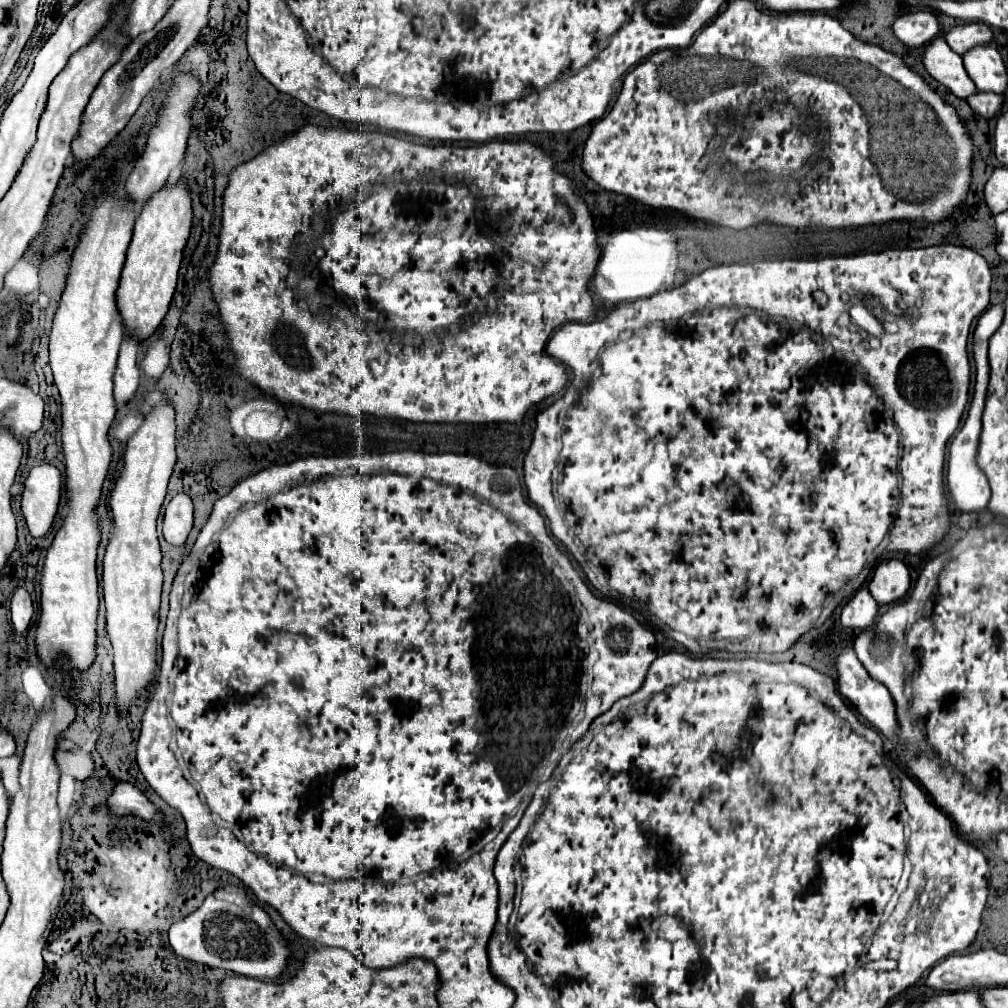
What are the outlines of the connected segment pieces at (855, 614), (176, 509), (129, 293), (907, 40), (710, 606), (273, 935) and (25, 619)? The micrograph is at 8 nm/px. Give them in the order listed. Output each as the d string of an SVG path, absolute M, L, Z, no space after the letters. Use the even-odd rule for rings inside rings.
M860 589L842 609L842 625L848 629L864 631L870 627L870 623L876 621L878 615L878 603L872 599L872 595L866 589Z
M184 493L170 499L164 511L162 535L170 545L184 545L188 533L192 531L192 499Z
M184 179L168 183L156 191L148 203L142 207L132 243L126 255L126 265L122 269L122 279L118 287L118 309L124 321L124 329L138 339L146 339L156 331L168 313L172 295L176 291L178 269L182 261L182 251L192 227L192 201Z
M914 11L898 17L894 21L896 37L908 47L922 47L938 35L938 19L930 11Z
M940 244L940 245L934 245L934 247L924 247L924 248L906 248L906 249L898 249L898 248L896 248L896 249L894 249L894 247L891 247L891 248L890 248L890 249L885 249L885 250L883 250L883 251L880 251L880 253L866 253L866 255L851 255L851 256L832 256L832 257L830 257L830 256L828 256L828 257L825 257L825 258L821 258L821 259L806 259L806 260L805 260L805 259L776 259L776 261L756 261L756 263L746 263L746 265L738 265L738 263L734 263L734 265L716 265L716 267L710 267L710 269L706 269L706 271L704 271L704 273L700 273L700 275L696 275L696 277L692 277L692 279L690 279L690 281L686 281L686 283L684 283L684 285L680 285L680 287L676 287L676 289L670 289L670 291L662 291L662 293L656 293L656 295L654 295L654 297L650 297L650 299L640 299L640 301L634 301L634 303L620 303L620 305L616 305L616 307L614 307L614 309L612 309L612 311L610 311L610 313L608 313L608 315L606 315L606 317L604 317L604 319L600 319L600 321L592 321L592 323L566 323L566 325L564 325L564 327L560 327L560 329L558 329L558 331L556 331L556 333L554 333L554 337L552 337L552 339L550 339L550 343L548 343L548 347L546 347L546 351L548 351L548 355L550 355L550 357L554 357L554 359L558 359L558 361L562 361L562 363L564 363L564 365L566 365L566 367L570 367L570 369L572 369L572 375L574 375L574 377L572 377L572 381L570 381L570 387L568 387L568 391L566 391L566 395L564 395L564 396L563 396L563 397L562 397L562 398L561 398L561 399L559 399L559 400L557 400L557 401L556 401L556 402L554 402L554 403L553 403L553 404L552 404L552 405L551 405L551 406L550 406L550 407L548 407L548 408L547 408L547 409L545 409L545 410L543 410L543 411L541 411L541 412L539 412L539 413L538 413L538 414L537 414L537 415L536 415L536 428L535 428L535 432L534 432L534 437L533 437L533 441L532 441L532 444L531 444L531 445L530 445L530 449L528 449L528 453L526 453L526 457L524 457L524 485L526 485L526 495L528 495L528 499L530 499L530 501L532 501L532 503L534 503L534 505L538 505L538 507L540 507L540 509L544 509L544 515L546 515L546 517L548 517L548 519L550 519L550 531L552 531L552 535L554 535L554 537L556 537L556 539L558 539L558 541L560 541L560 543L562 543L562 545L564 545L564 547L566 547L566 549L568 549L568 551L570 551L570 555L572 555L572 557L574 557L574 559L576 559L576 561L578 561L578 565L580 565L580 569L582 569L582 571L584 571L584 575L585 575L585 578L586 578L586 580L587 580L587 581L588 581L588 583L589 583L589 584L591 584L591 586L594 586L594 587L596 587L596 589L598 589L598 591L600 591L600 593L604 593L604 595L609 595L609 596L608 596L608 597L609 597L609 598L611 598L611 599L612 599L612 600L614 600L614 599L615 599L615 600L614 600L614 601L616 601L616 598L617 598L617 597L618 597L618 598L617 598L617 600L618 600L618 599L619 599L619 601L618 601L618 603L621 603L621 604L623 604L623 605L626 605L626 607L632 607L632 609L634 609L634 611L638 611L638 613L640 613L640 615L642 615L642 617L644 617L644 619L646 619L646 621L648 621L648 623L650 623L650 625L652 625L652 627L656 627L656 629L662 629L662 631L664 631L664 627L666 627L666 629L668 629L668 631L674 631L674 633L680 633L680 635L686 635L686 639L688 639L688 649L687 649L687 650L688 650L688 651L689 651L689 653L691 653L691 654L692 654L692 655L694 655L694 656L700 656L700 655L702 655L702 656L705 656L705 655L706 655L706 654L708 654L708 653L709 653L709 652L711 652L711 651L725 651L725 652L728 652L728 653L742 653L742 652L744 652L744 653L752 653L752 651L753 651L753 654L771 654L771 653L782 653L782 651L788 651L788 647L792 647L792 645L794 645L794 643L796 643L796 641L798 641L798 639L800 639L800 637L802 637L802 635L804 635L804 633L806 633L806 631L808 631L808 629L812 629L812 627L818 627L818 625L820 625L820 623L824 623L824 621L826 621L826 619L828 619L828 617L830 617L830 615L832 615L832 611L834 611L834 609L836 609L836 607L838 607L838 605L840 605L840 603L842 603L842 601L844 601L844 599L850 599L850 597L852 597L852 595L854 595L854 593L856 593L856 591L858 591L858 589L860 589L860 587L862 587L862 583L864 583L864 582L865 582L865 581L866 581L866 578L867 578L867 577L868 577L868 571L870 571L870 569L872 569L872 567L874 567L874 561L878 561L878 555L874 555L874 551L876 551L876 549L878 549L878 545L880 545L880 539L884 539L884 535L888 535L888 541L890 541L890 543L888 543L888 545L886 545L886 549L888 549L888 551L890 551L890 553L906 553L906 555L920 555L920 553L924 553L924 551L928 551L928 549L932 549L932 547L934 547L934 545L936 545L936 543L940 543L940 541L942 541L942 539L944 539L944 537L946 537L946 535L948 535L948 531L950 531L950 519L952 519L952 511L948 511L948 501L946 501L946 495L944 495L944 479L942 479L942 469L944 469L944 453L946 453L946 441L948 441L948 439L950 439L950 435L952 435L952 433L954 433L954 431L956 431L956 429L958 429L958 425L960 425L960 417L962 417L962 411L964 411L964 407L966 407L966 401L968 401L968 385L970 385L970 363L968 363L968 351L966 351L966 341L968 341L968 335L970 335L970 325L972 325L972 321L974 321L974 319L976 319L976 317L978 317L978 315L980 315L980 313L982 313L982 311L984 311L984 309L986 309L986 307L988 307L988 301L990 301L990 285L991 285L991 283L992 283L992 273L991 273L991 269L990 269L990 267L988 267L988 263L986 263L986 259L984 259L984 257L982 257L982 255L978 255L978 253L976 253L976 251L972 251L972 249L968 249L968 247L960 247L960 245L951 245L951 244ZM848 293L850 293L850 295L856 295L856 296L858 296L858 297L859 297L859 298L860 298L860 297L864 297L864 298L863 298L863 299L865 299L865 298L866 298L866 297L870 297L870 295L878 295L878 299L880 299L880 303L882 303L882 307L884 307L884 309L886 309L886 311L888 311L888 313L892 313L892 315L896 315L896 317L902 317L902 319L904 319L904 323L900 323L900 331L898 331L898 333L896 333L896 335L884 335L884 337L882 337L882 339L880 339L880 341L882 341L882 345L880 345L880 349L870 349L870 347L866 347L866 349L856 349L856 351L852 351L852 347L850 347L850 345L848 345L848 343L844 343L844 341L842 341L842 339L840 339L840 337L838 337L838 330L839 330L839 331L840 331L840 329L838 329L838 327L836 327L836 321L838 321L838 325L840 325L840 327L849 327L849 323L850 323L850 319L849 319L849 318L850 318L850 317L849 317L849 313L848 313L848 305L846 305L846 303L844 303L844 295L848 295L848 297L850 297L850 296L849 296L849 294L848 294ZM744 307L752 307L752 309L758 309L758 311L764 311L764 313L768 313L768 315L782 315L782 317L788 317L788 318L787 318L787 319L781 319L781 318L780 318L780 319L778 319L778 320L776 320L776 319L773 319L773 318L772 318L772 319L771 319L771 318L769 318L769 317L768 317L768 315L756 315L756 311L744 311ZM557 457L558 457L558 465L562 465L562 471L560 471L560 473L562 473L562 477L560 477L560 476L559 476L559 475L557 475L557 474L556 474L556 473L557 473L557 469L556 469L556 466L555 466L555 461L556 461L556 459L557 459ZM898 467L900 467L900 475L902 475L902 491L900 491L900 487L898 487Z
M232 885L220 887L212 895L208 895L202 907L186 919L174 923L168 935L170 945L178 957L260 981L278 979L290 959L288 943L280 935L268 913L260 905L252 903L242 887Z
M18 587L16 593L12 595L10 613L12 613L12 625L14 625L16 633L24 633L28 629L28 625L30 625L32 615L34 615L32 599L30 599L30 595L28 595L28 591L24 587Z

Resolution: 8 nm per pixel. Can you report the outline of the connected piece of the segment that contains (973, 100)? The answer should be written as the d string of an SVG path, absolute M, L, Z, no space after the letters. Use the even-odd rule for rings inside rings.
M976 93L976 95L970 95L966 101L978 115L986 119L992 119L994 115L998 115L1004 105L1004 97L996 93Z

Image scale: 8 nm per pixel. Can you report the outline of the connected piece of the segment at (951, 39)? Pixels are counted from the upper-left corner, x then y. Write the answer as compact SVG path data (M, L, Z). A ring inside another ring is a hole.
M968 23L968 25L960 25L956 29L952 29L946 35L948 45L952 47L952 51L956 51L958 55L968 53L974 47L980 45L992 45L992 29L984 23Z

